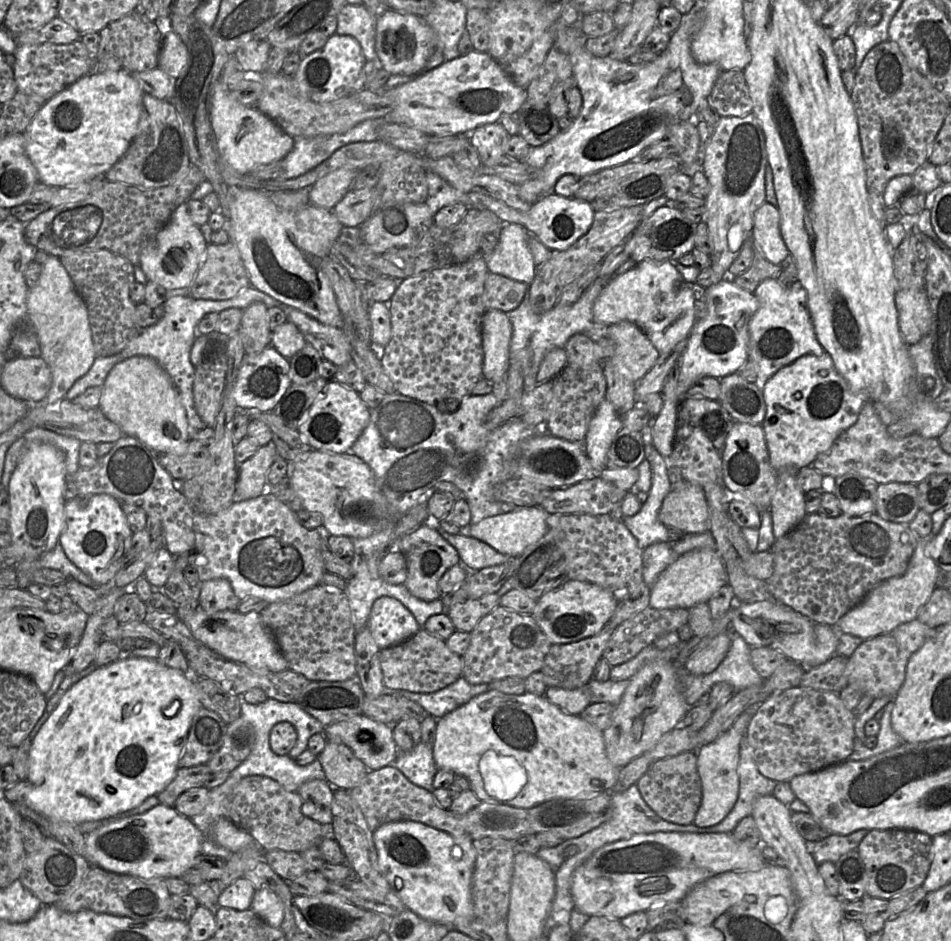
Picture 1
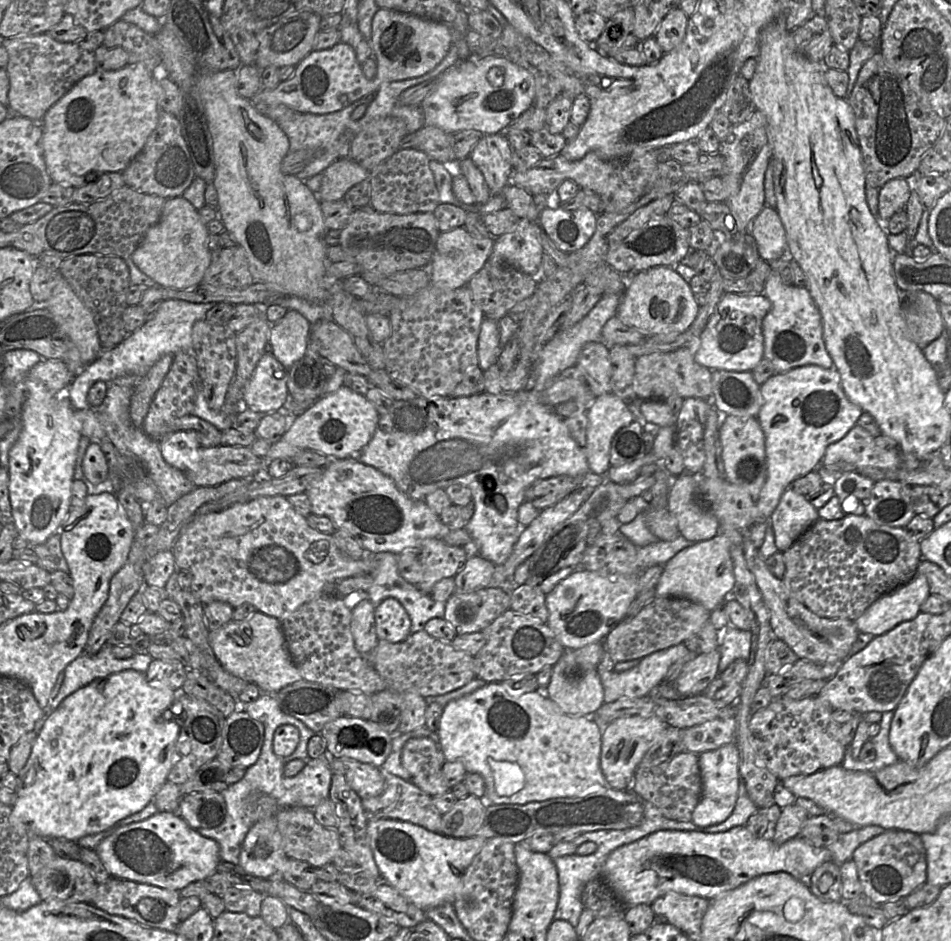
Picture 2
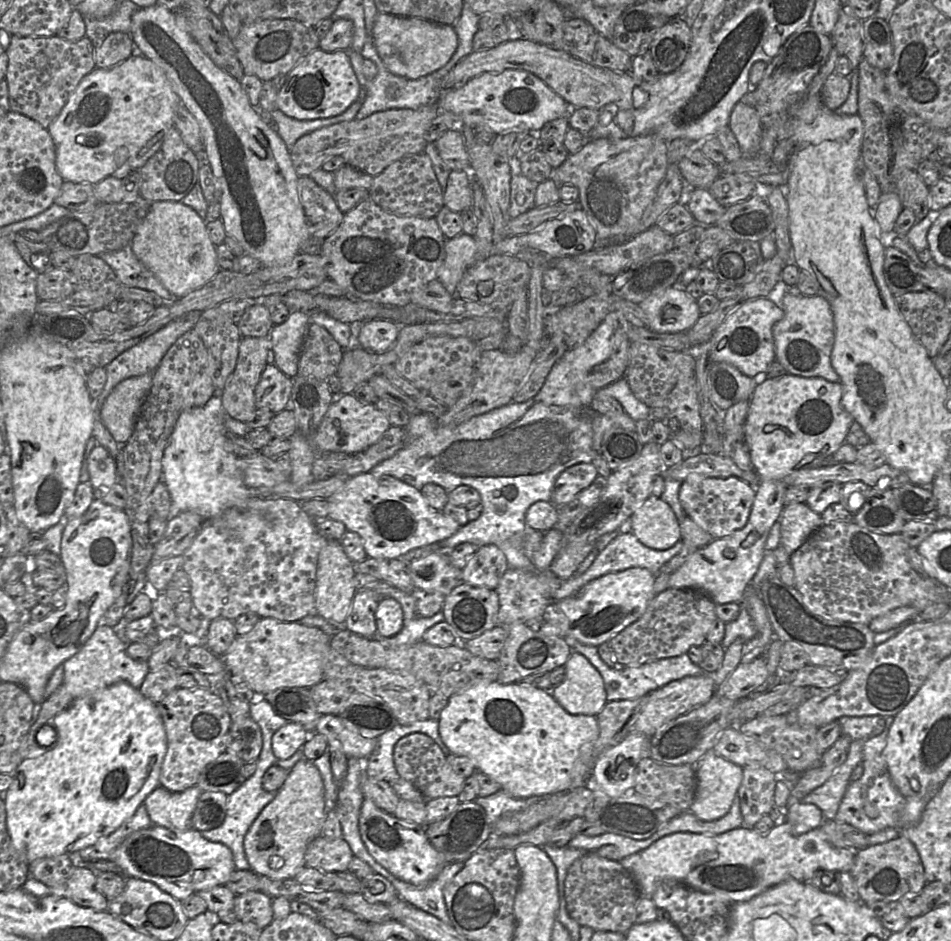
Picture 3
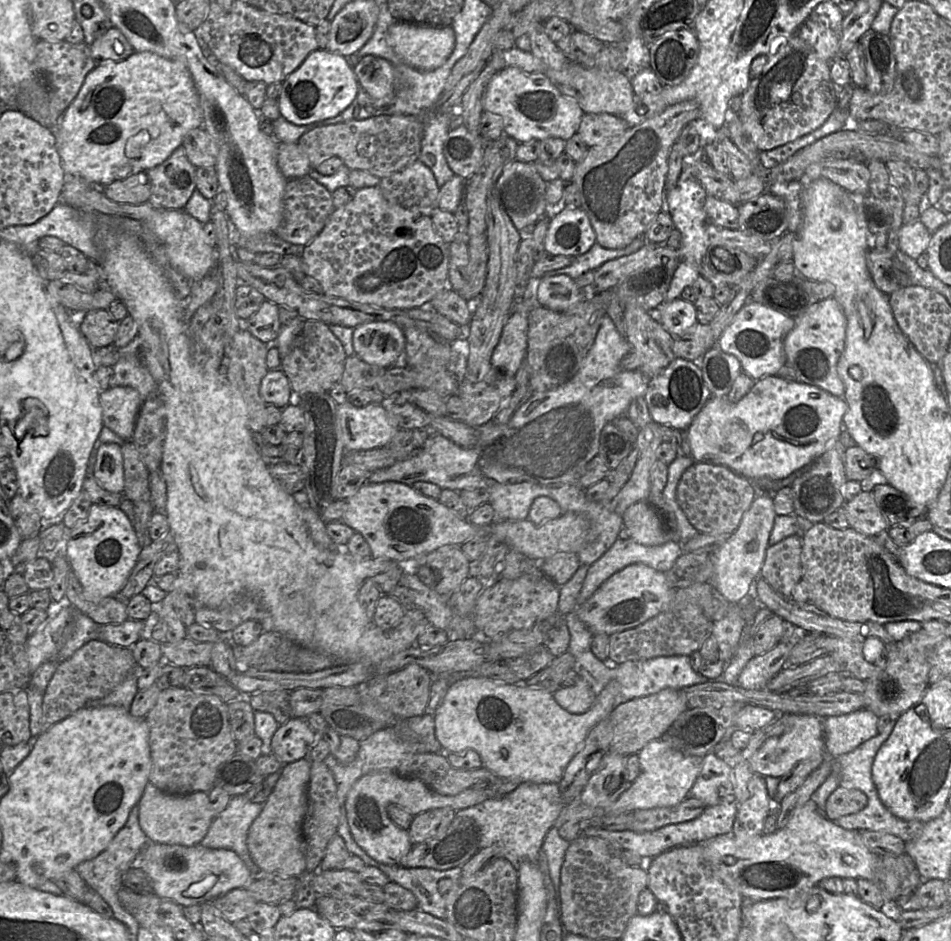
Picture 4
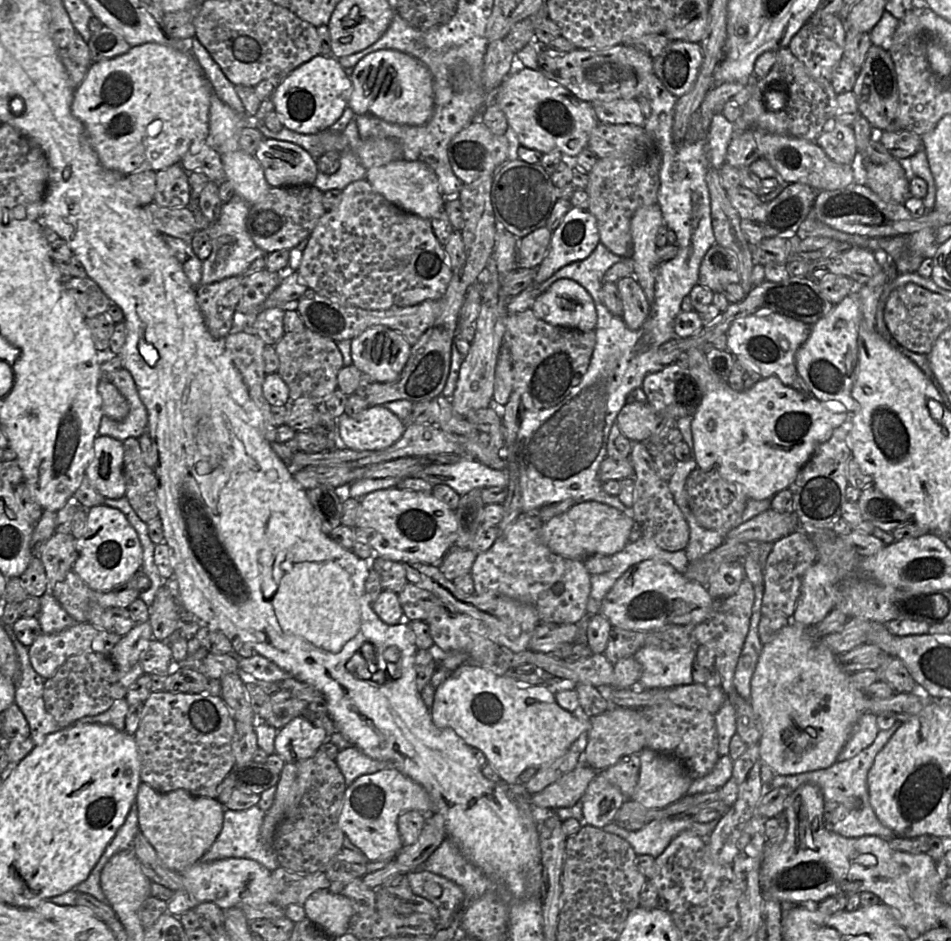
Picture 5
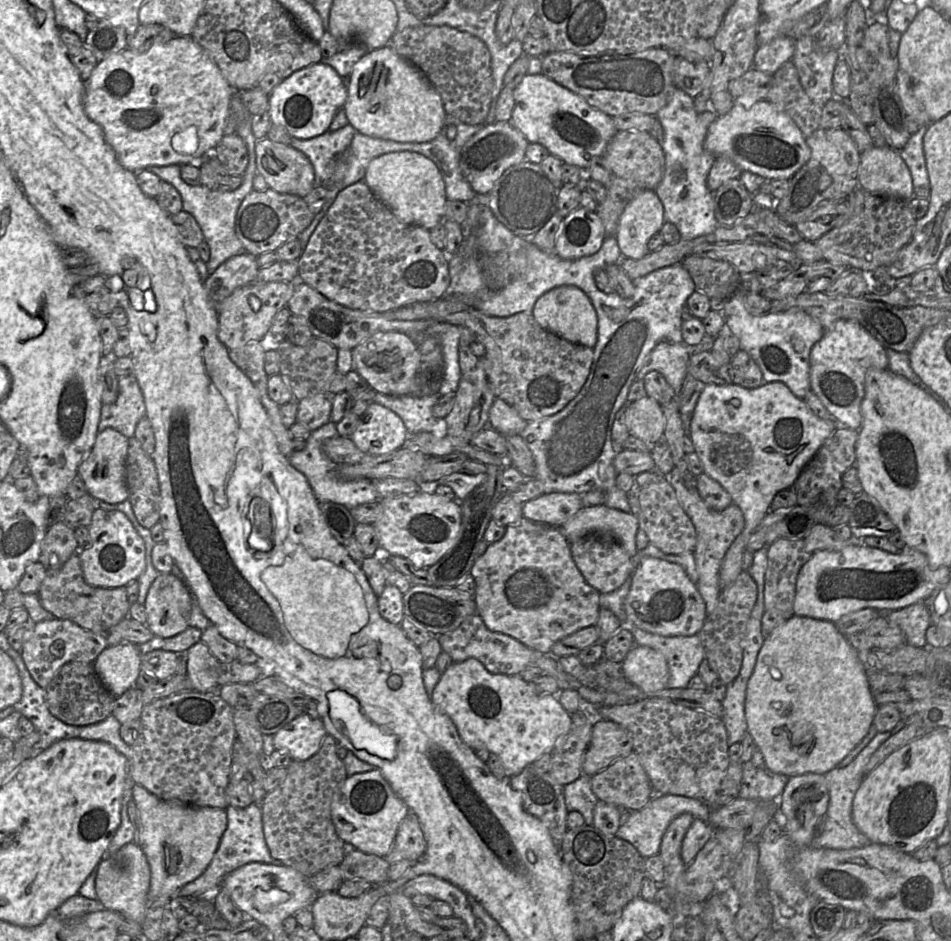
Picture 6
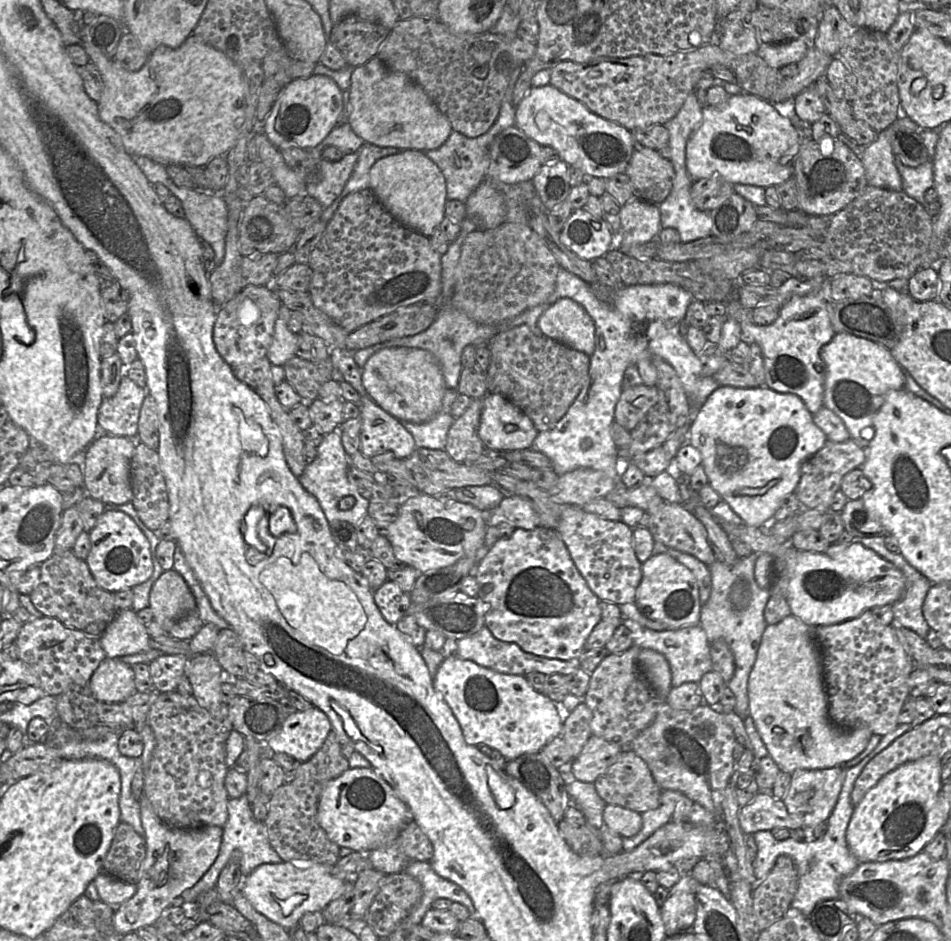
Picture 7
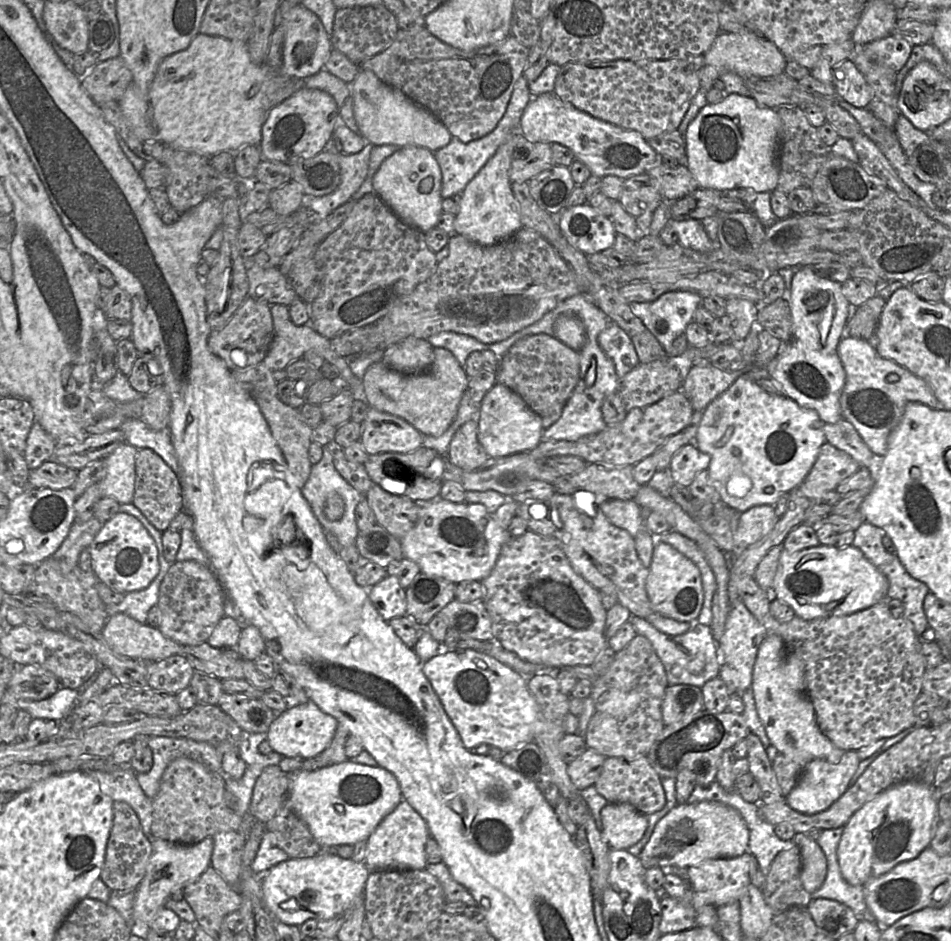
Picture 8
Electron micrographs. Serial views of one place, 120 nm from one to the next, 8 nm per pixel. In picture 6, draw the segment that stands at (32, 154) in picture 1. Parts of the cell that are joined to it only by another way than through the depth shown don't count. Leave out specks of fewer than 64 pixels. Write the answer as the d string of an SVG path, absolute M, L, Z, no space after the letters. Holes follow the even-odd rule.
M177 36L167 42L154 43L144 53L136 53L125 48L99 61L89 79L84 81L84 110L89 119L101 127L105 139L114 150L119 163L127 170L137 174L139 171L154 166L194 163L211 153L225 135L233 91L234 89L224 78L214 60L191 36Z

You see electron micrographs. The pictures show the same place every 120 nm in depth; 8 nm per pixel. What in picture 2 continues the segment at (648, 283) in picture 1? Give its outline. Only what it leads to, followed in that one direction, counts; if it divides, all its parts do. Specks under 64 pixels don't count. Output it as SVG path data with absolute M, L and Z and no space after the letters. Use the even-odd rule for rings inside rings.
M657 266L637 272L628 279L616 317L647 337L681 334L692 325L699 307L690 283L678 274L675 266Z

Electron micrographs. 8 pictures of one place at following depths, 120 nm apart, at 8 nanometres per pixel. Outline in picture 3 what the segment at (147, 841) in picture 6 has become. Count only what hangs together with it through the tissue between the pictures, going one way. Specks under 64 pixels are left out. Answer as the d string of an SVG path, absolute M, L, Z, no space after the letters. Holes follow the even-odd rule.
M159 785L150 792L142 805L154 825L186 830L192 828L191 818L201 793L197 786L181 792L171 792Z

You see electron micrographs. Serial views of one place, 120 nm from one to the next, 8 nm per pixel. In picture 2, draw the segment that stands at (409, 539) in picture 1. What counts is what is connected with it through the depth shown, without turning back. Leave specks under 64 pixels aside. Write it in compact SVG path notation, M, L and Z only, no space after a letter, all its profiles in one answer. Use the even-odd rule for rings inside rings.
M441 538L425 539L419 547L419 554L424 574L417 587L425 594L430 594L438 581L454 577L469 558L464 546L450 546Z

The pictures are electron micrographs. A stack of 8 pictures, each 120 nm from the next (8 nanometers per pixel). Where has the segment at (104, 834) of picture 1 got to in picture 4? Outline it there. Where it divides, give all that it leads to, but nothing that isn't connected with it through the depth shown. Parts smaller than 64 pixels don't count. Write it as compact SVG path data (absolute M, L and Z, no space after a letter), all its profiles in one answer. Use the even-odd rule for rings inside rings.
M149 842L134 861L152 880L154 894L180 906L202 905L233 889L242 889L252 874L243 860L229 849Z

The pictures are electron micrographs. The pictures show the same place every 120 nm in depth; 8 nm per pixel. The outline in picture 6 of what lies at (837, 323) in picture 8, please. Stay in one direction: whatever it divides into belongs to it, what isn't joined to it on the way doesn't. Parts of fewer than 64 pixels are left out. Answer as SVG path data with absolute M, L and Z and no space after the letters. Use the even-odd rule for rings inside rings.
M748 273L742 275L739 287L726 301L724 309L726 328L728 328L733 335L738 337L741 350L746 351L760 367L764 382L783 382L795 396L803 399L810 390L810 352L812 347L823 337L825 329L818 321L802 310L789 310L782 312L770 311L761 316L750 314L744 305L745 295L747 293L760 293L761 290L762 287L755 274Z

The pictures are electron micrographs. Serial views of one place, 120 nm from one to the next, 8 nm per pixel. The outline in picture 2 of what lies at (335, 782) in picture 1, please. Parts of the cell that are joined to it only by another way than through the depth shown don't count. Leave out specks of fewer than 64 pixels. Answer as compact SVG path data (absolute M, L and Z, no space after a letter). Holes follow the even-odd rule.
M331 758L330 767L332 775L342 774L361 799L380 795L385 788L383 772L370 764L349 758Z

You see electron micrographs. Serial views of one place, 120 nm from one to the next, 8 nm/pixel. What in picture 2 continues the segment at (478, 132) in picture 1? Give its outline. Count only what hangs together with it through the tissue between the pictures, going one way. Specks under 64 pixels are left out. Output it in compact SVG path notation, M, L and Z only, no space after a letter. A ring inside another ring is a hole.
M504 133L482 135L469 158L483 175L491 195L498 195L510 183L512 149Z

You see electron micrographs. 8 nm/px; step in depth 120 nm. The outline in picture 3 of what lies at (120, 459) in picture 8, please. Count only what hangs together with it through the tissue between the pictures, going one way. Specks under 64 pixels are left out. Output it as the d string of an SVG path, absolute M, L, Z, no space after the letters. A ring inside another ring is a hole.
M96 445L88 459L89 482L94 489L110 488L118 482L116 459L101 445Z

